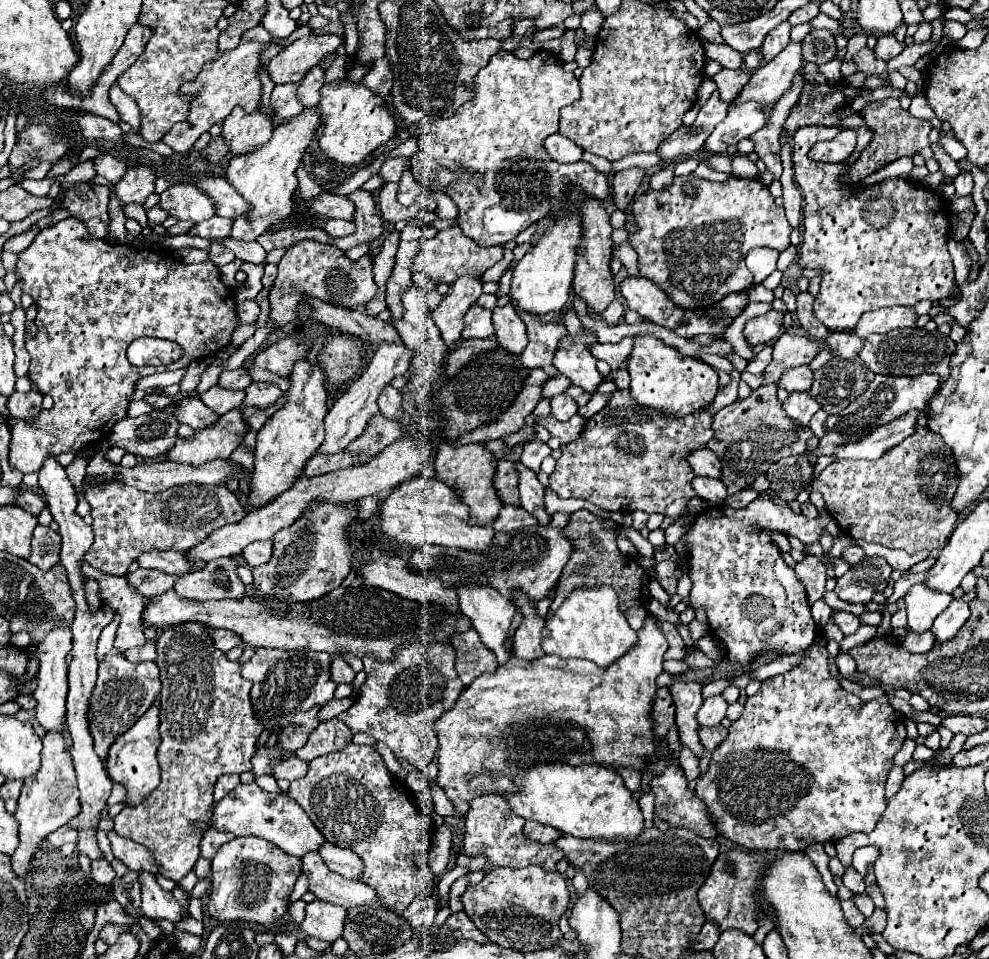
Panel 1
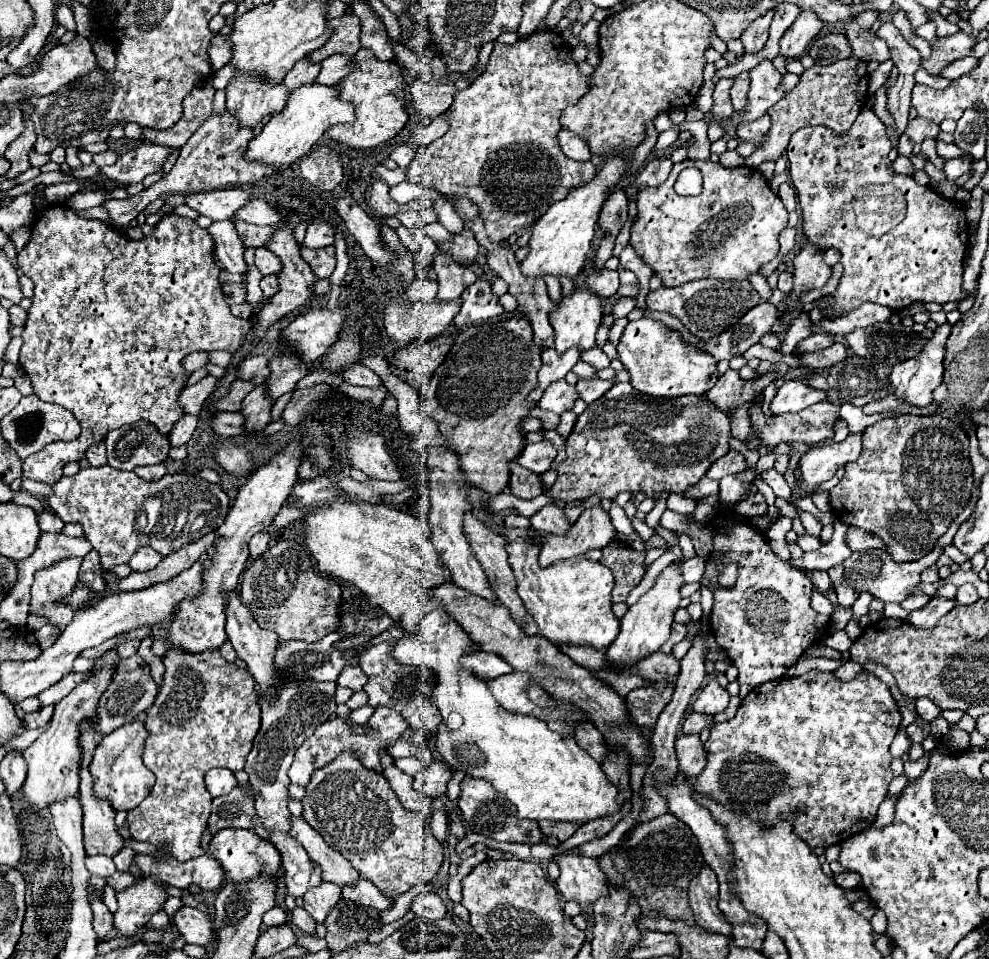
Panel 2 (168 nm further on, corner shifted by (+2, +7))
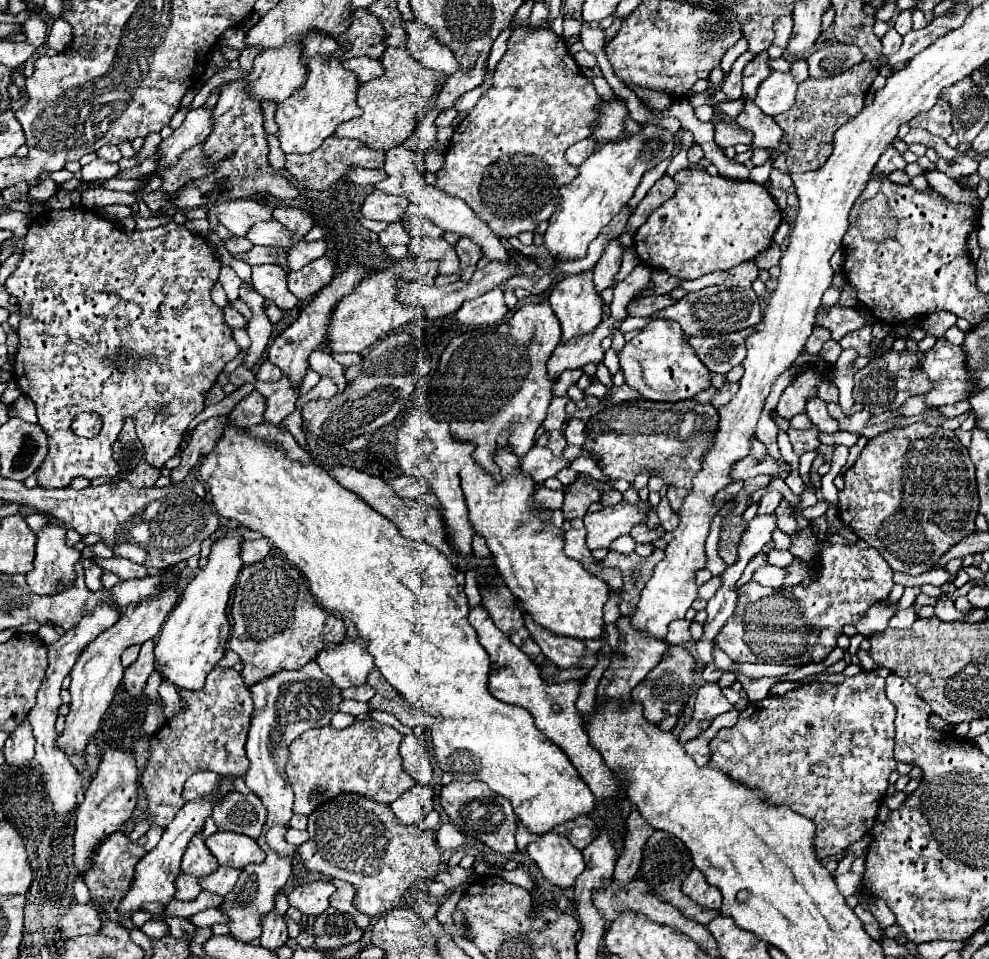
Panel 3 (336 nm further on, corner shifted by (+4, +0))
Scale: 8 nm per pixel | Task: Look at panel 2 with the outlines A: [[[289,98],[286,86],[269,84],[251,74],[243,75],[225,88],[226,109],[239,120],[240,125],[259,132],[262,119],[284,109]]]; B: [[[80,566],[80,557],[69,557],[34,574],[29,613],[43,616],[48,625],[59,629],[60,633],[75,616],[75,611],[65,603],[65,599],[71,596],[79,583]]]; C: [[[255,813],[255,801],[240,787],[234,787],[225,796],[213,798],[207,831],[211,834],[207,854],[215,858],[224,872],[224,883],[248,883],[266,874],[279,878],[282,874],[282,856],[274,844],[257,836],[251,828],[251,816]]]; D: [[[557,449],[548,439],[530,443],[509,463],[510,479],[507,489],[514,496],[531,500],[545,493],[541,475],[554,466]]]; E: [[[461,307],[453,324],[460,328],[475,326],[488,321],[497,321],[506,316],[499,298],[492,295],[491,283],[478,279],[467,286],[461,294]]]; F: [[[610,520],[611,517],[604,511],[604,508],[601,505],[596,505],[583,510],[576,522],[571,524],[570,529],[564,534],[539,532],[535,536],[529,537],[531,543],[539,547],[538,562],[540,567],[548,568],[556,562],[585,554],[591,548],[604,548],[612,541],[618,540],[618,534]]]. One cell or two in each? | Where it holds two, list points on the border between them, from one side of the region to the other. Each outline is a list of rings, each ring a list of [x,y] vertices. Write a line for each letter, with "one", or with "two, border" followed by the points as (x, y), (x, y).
A: one
B: one
C: two, border (250, 829), (227, 826), (211, 835)
D: two, border (515, 459), (521, 466), (540, 475)
E: one
F: one

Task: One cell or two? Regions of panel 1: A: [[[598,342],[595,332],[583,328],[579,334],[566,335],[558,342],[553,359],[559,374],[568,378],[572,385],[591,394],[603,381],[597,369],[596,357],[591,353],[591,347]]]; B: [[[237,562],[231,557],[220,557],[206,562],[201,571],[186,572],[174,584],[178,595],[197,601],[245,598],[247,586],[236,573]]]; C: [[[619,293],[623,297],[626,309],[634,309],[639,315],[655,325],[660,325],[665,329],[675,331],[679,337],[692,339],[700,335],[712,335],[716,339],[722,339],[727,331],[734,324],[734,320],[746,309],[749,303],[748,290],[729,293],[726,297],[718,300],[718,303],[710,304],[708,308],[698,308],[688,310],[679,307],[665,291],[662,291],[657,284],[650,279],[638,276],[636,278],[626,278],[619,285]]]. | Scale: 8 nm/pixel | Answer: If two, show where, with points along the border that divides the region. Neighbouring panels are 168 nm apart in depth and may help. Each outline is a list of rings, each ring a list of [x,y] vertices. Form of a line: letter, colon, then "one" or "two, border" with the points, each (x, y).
A: one
B: one
C: one

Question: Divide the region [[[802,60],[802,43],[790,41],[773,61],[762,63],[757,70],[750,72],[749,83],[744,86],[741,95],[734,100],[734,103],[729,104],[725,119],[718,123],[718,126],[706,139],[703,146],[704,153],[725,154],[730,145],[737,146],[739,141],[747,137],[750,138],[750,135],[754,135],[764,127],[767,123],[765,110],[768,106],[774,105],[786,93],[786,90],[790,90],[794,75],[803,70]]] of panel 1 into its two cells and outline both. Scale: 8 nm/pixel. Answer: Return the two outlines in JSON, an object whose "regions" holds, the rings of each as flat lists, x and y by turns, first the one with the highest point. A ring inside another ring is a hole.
{"regions":[[[790,41,786,48,773,61,765,63,750,72,749,83,744,86,741,95,734,100,734,105,747,100,756,100,767,109,774,105,786,90,790,90,794,75,803,70,802,43]],[[756,100,738,105,729,104,727,115,705,141,704,153,725,154,728,147,737,146,742,139,750,138,767,123,765,108]]]}

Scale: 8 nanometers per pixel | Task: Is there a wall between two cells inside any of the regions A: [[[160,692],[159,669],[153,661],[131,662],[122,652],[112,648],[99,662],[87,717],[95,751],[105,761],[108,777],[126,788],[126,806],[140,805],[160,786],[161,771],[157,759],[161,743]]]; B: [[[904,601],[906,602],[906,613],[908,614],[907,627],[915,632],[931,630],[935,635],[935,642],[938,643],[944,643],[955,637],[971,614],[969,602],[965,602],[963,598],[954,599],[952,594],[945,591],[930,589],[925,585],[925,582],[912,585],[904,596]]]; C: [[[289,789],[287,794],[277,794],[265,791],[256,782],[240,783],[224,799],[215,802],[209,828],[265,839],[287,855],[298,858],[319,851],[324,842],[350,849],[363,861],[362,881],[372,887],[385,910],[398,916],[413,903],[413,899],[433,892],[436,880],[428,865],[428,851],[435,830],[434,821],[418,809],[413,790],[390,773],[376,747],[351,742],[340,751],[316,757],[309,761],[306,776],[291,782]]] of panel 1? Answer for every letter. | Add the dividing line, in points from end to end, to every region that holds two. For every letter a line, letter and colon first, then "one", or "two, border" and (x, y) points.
A: two, border (157, 701), (111, 743), (106, 751), (105, 761)
B: two, border (953, 598), (933, 621), (931, 629)
C: two, border (287, 793), (308, 815), (315, 828), (326, 841)

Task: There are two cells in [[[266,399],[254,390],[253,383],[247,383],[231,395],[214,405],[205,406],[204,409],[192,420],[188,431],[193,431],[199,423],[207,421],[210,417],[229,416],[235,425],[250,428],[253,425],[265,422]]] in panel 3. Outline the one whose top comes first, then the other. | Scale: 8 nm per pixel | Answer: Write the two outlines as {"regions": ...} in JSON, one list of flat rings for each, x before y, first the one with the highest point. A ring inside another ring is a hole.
{"regions":[[[247,383,242,387,237,388,237,390,231,395,225,396,225,398,214,405,205,406,204,409,192,420,188,426,188,431,193,431,199,423,207,421,210,417,219,416,229,416,234,410,235,405,238,404,243,397,247,397,251,391,254,390,253,383]],[[251,391,247,397,236,404,230,413,229,419,235,425,242,428,250,428,253,425,265,422,264,411,266,411,266,399,258,391]]]}

